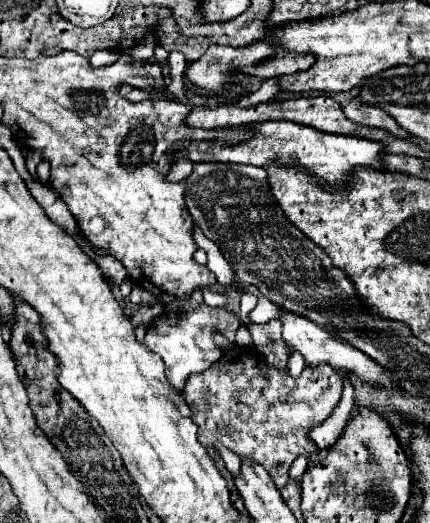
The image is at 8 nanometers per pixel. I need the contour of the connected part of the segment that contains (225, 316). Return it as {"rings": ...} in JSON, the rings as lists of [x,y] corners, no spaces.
{"rings":[[[201,305],[193,311],[165,311],[163,315],[159,315],[151,325],[147,325],[147,335],[145,335],[145,345],[155,351],[157,355],[161,355],[163,363],[165,363],[165,375],[167,379],[177,391],[183,391],[187,377],[193,371],[205,371],[209,369],[219,355],[223,353],[215,341],[213,335],[215,331],[223,331],[227,323],[227,341],[235,341],[235,333],[241,325],[241,319],[227,311],[227,309],[217,309],[217,307],[209,307],[209,305]]]}

